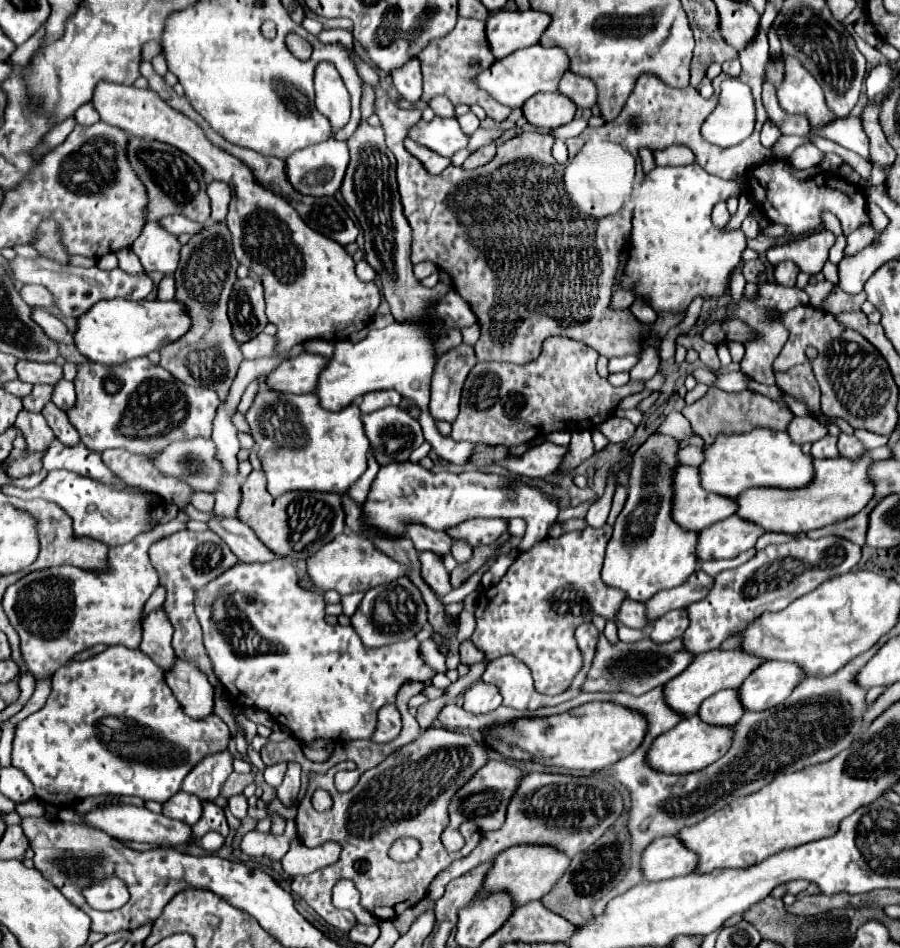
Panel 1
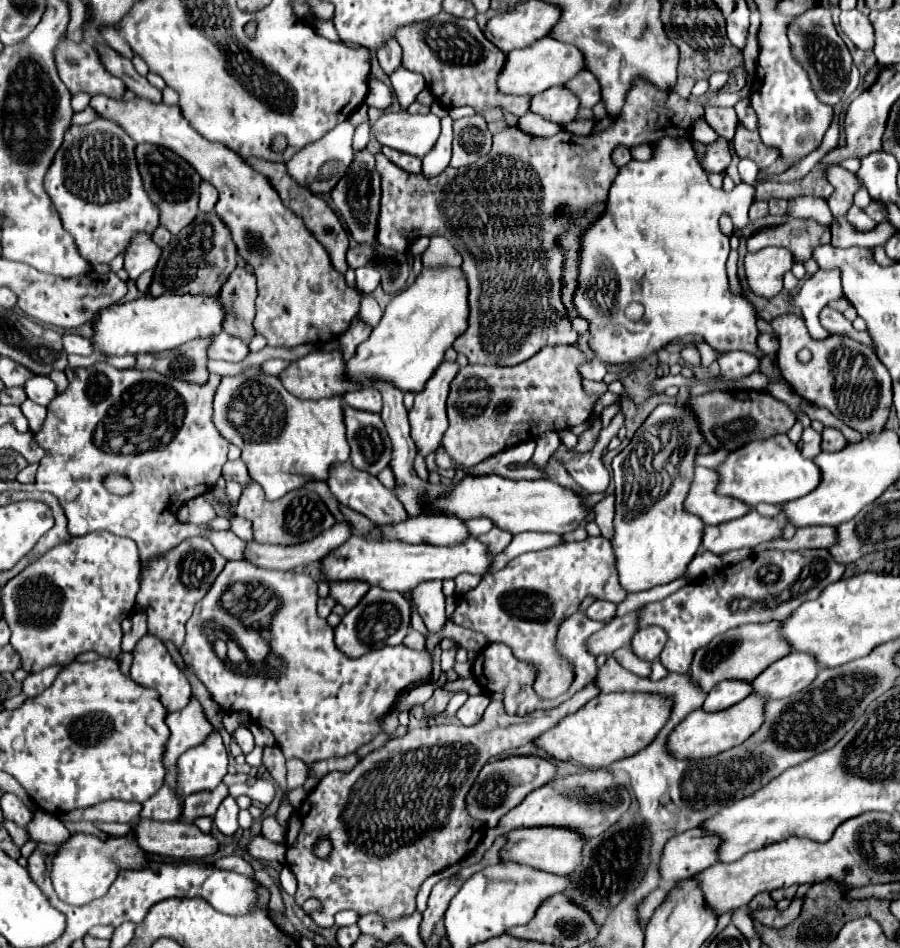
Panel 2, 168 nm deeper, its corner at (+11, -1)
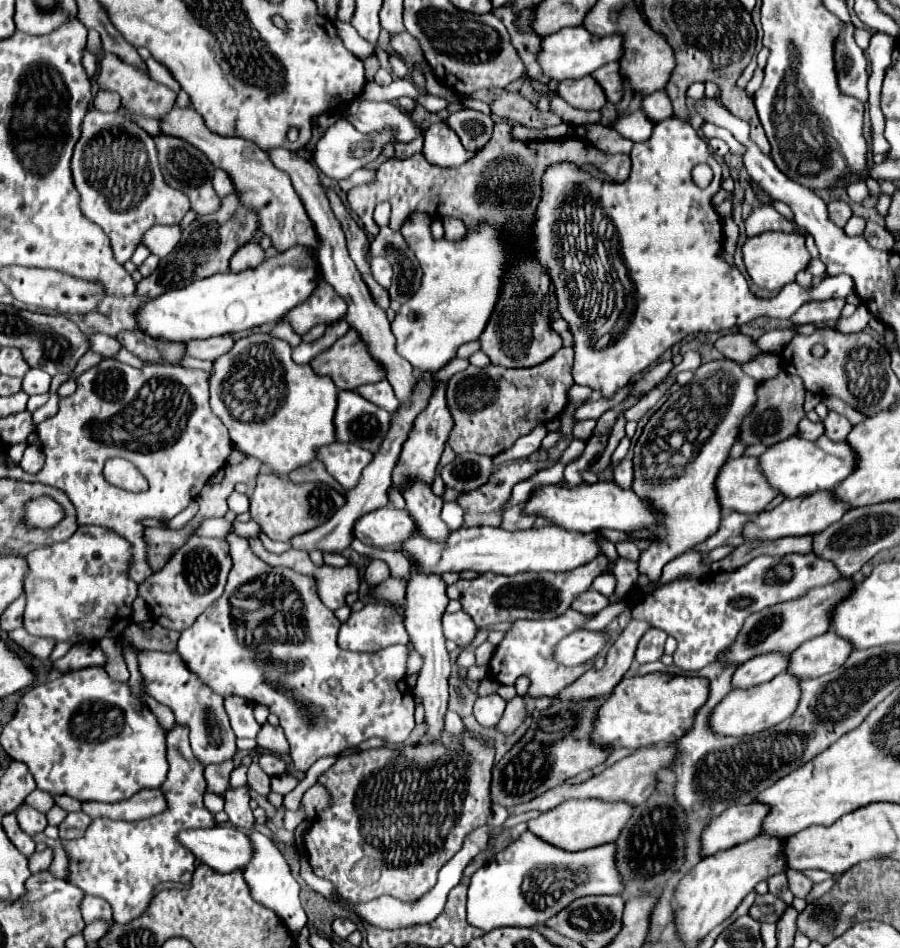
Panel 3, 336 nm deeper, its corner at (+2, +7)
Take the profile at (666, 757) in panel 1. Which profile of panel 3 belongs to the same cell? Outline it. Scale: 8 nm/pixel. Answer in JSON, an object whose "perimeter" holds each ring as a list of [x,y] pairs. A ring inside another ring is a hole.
{"perimeter":[[[783,672],[773,680],[749,690],[731,690],[711,712],[709,730],[719,736],[747,736],[771,728],[793,714],[799,698],[799,680]]]}

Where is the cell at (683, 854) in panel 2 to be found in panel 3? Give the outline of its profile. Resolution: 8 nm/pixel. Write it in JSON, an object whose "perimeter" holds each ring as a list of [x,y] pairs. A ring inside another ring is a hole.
{"perimeter":[[[745,804],[731,806],[723,814],[711,818],[711,822],[703,828],[699,838],[701,858],[755,838],[761,832],[761,820],[765,814],[765,806]]]}

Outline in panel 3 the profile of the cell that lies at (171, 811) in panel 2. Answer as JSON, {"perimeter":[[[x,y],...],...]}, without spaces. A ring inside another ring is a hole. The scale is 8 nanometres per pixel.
{"perimeter":[[[141,790],[129,800],[115,804],[105,802],[83,802],[83,812],[91,818],[111,820],[143,820],[167,810],[167,800],[161,790]]]}

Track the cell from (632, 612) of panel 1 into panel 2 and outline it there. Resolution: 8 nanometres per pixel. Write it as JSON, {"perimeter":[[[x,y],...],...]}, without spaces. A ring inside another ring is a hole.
{"perimeter":[[[596,600],[590,608],[584,610],[584,614],[592,620],[600,620],[600,622],[610,622],[614,618],[616,612],[616,604],[612,602],[604,602],[604,600]]]}

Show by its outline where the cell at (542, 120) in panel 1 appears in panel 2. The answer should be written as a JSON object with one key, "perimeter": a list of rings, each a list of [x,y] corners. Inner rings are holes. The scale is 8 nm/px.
{"perimeter":[[[564,86],[548,88],[532,98],[532,112],[544,116],[550,122],[566,126],[572,122],[580,110],[580,100],[576,100],[576,94]]]}

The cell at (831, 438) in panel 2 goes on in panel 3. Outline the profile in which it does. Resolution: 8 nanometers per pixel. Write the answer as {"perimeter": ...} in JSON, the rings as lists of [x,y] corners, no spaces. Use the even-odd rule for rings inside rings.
{"perimeter":[[[829,412],[829,416],[823,420],[823,424],[825,424],[825,436],[833,442],[843,442],[853,428],[853,424],[837,412]]]}

